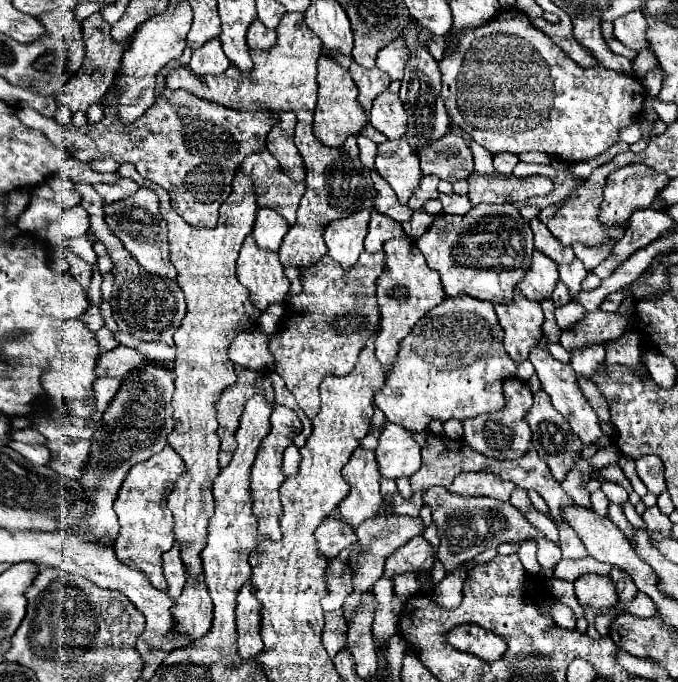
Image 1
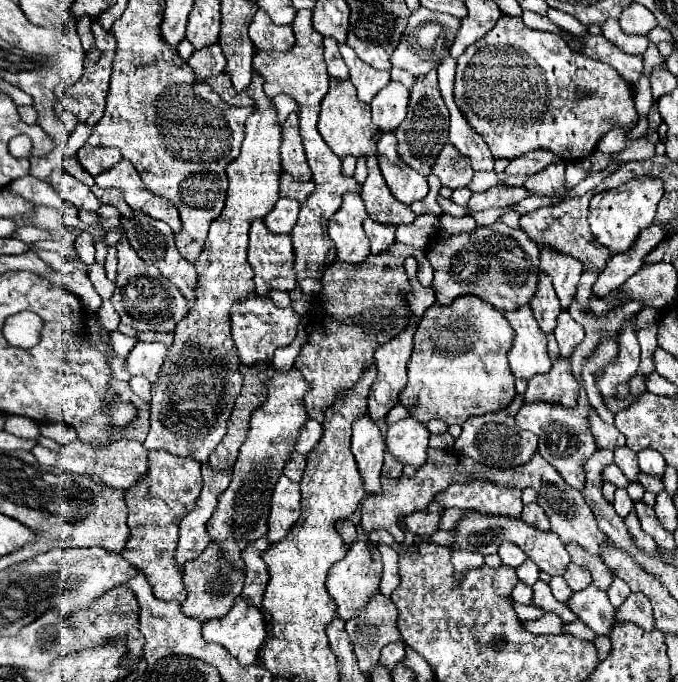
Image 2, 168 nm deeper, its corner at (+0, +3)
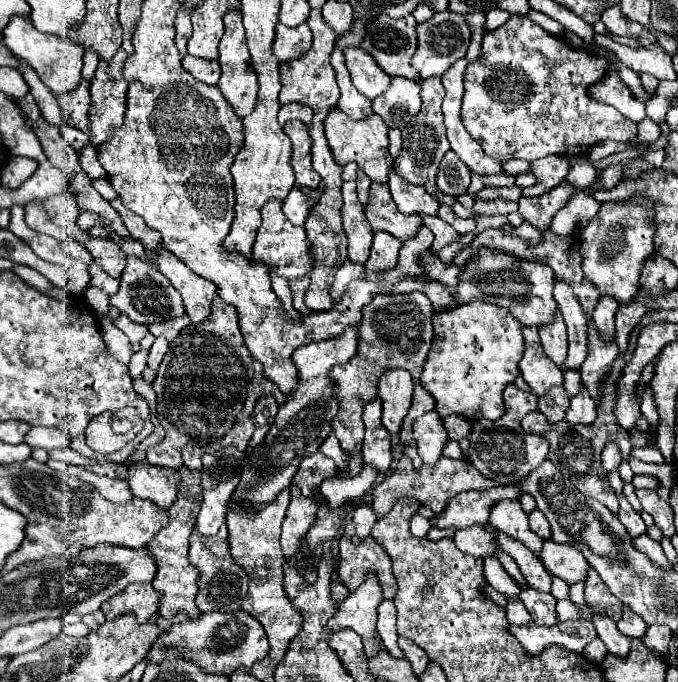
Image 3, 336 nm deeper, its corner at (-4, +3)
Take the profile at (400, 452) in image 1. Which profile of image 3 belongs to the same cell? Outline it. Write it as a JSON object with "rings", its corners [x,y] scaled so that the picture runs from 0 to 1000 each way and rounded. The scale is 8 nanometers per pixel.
{"rings":[[[642,601],[618,610],[609,619],[609,642],[615,648],[615,663],[624,680],[642,680],[659,648],[659,633]]]}

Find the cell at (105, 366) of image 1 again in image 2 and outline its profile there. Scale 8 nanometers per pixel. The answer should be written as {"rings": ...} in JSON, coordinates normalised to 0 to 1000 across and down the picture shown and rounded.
{"rings":[[[202,501],[187,522],[187,543],[196,551],[211,551],[226,563],[232,560],[235,543],[243,531],[243,516],[246,507],[237,501]]]}

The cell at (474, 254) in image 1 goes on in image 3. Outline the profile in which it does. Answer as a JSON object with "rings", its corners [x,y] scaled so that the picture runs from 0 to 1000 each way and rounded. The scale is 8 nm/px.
{"rings":[[[706,364],[706,370],[686,387],[683,399],[677,402],[671,443],[686,446],[695,440],[712,440],[748,452],[774,478],[801,478],[816,469],[822,455],[816,437],[816,408],[819,405],[807,387],[789,387],[789,381],[760,381],[760,375],[748,375],[742,370],[727,372],[715,364]]]}

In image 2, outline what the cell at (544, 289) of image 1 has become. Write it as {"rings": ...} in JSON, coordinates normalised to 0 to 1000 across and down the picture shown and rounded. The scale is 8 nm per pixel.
{"rings":[[[798,402],[795,411],[795,428],[783,440],[783,455],[789,469],[795,472],[795,481],[801,490],[813,490],[822,481],[822,463],[827,457],[824,437],[819,434],[819,422],[813,422],[813,411]]]}

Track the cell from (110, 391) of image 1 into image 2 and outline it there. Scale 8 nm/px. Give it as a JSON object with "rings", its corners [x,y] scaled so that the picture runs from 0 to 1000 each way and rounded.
{"rings":[[[198,551],[193,554],[190,566],[193,566],[193,572],[196,572],[199,578],[205,578],[208,584],[214,584],[214,587],[220,587],[220,584],[223,584],[223,578],[220,578],[223,563],[220,563],[220,559],[215,554]]]}

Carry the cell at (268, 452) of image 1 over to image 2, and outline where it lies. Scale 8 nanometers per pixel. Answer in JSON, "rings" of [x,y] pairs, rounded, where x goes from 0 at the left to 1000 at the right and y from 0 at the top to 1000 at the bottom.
{"rings":[[[414,698],[400,730],[397,783],[394,783],[397,795],[400,798],[414,795],[441,757],[444,757],[441,710],[432,704],[423,704],[423,698]]]}

